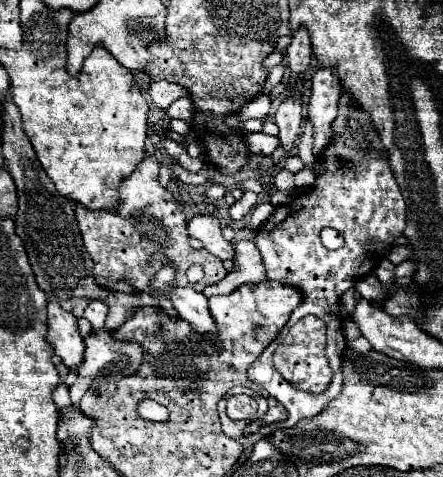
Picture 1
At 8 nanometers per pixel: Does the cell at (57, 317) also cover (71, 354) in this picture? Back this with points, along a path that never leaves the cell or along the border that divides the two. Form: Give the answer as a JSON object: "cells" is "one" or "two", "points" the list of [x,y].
{"cells":"one","points":[[65,336]]}

